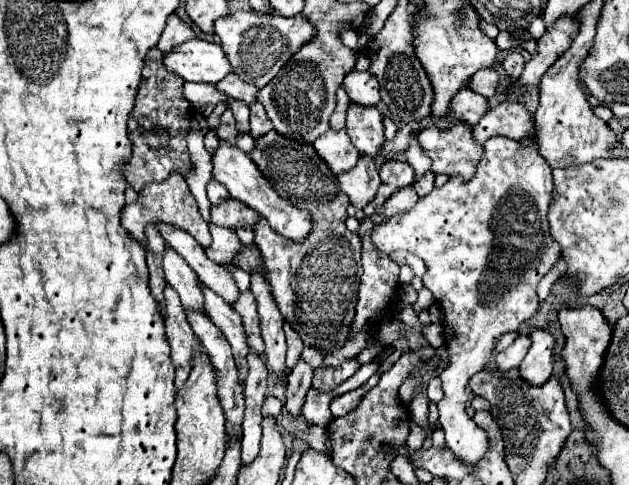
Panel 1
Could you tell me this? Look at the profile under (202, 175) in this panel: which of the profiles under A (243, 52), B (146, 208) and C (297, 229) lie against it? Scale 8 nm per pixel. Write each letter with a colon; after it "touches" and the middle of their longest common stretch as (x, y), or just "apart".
A: apart
B: touches (193, 196)
C: touches (212, 166)

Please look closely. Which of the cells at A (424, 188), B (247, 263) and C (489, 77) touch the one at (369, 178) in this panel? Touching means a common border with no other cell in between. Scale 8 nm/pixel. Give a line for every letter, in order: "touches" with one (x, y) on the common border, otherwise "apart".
A: apart
B: apart
C: apart

